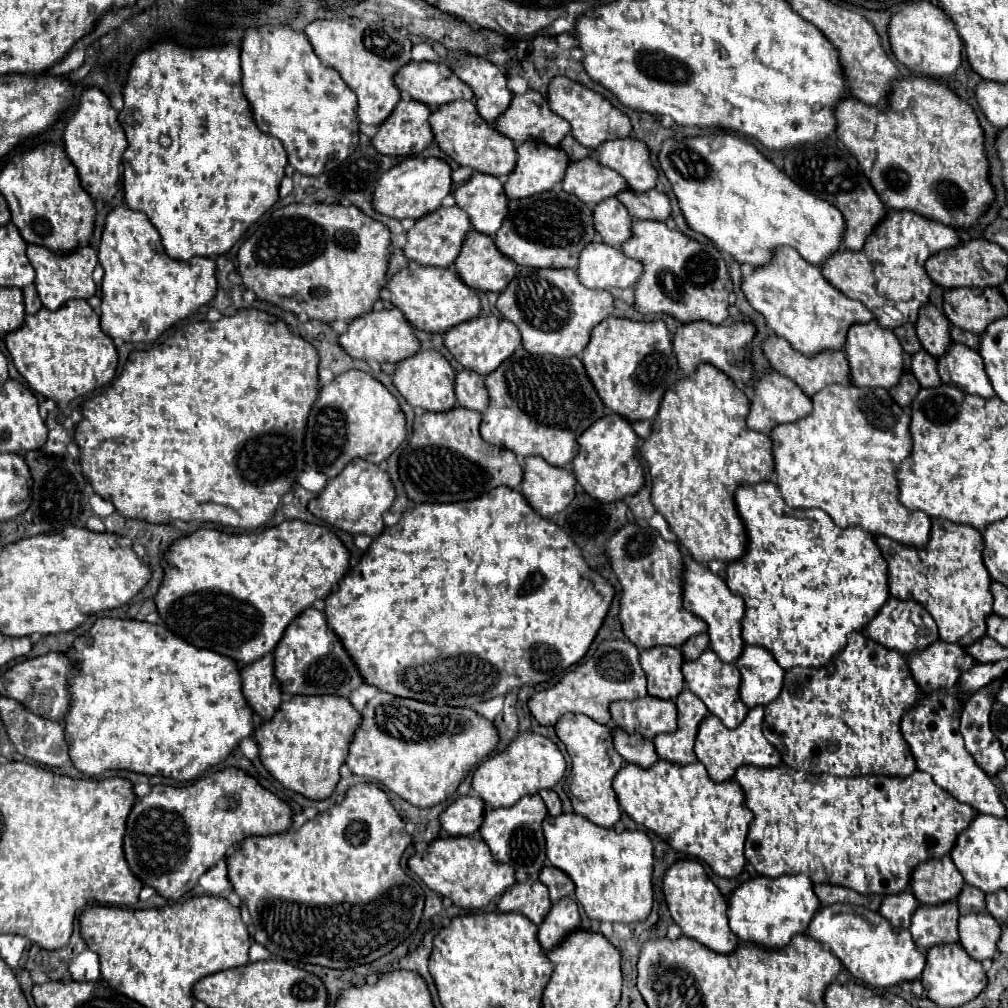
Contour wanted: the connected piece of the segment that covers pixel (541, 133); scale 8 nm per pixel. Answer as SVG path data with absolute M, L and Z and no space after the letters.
M528 90L512 98L512 106L496 120L496 130L512 138L516 144L542 140L550 146L558 146L572 128L564 118L550 110L548 100L540 92Z

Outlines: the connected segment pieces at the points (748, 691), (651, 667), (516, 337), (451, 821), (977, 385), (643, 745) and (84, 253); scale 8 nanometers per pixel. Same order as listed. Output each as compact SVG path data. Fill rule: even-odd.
M746 646L736 660L742 674L740 698L748 708L774 702L784 686L784 668L760 646Z
M654 646L642 650L640 664L648 676L648 694L664 700L676 700L680 696L680 690L684 690L684 656L680 648Z
M478 316L470 322L464 322L462 326L454 326L452 330L448 330L444 334L444 344L464 368L470 368L470 370L476 370L482 376L488 376L506 358L510 358L516 352L518 346L522 346L522 336L520 336L520 330L504 318Z
M480 796L456 798L440 816L446 836L470 836L476 834L484 822L486 804Z
M952 344L948 352L938 358L938 372L944 384L956 386L968 394L978 394L984 398L996 396L984 370L982 356L964 344Z
M610 724L610 728L614 730L614 746L628 764L650 768L652 764L658 762L658 754L652 740L640 738L640 734L624 734L614 724Z
M30 244L28 246L28 258L30 258L30 264L36 270L34 284L36 284L36 290L38 290L38 296L42 300L44 308L58 310L68 300L74 300L74 298L88 300L90 296L96 294L96 284L92 280L92 272L94 272L94 268L98 264L98 256L96 256L96 252L90 246L78 248L78 250L70 252L68 256L66 254L64 256L56 256L56 254L52 254L46 248Z

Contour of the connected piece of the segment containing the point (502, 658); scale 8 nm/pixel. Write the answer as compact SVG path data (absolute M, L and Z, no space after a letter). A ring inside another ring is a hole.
M498 486L496 490L468 502L418 504L416 508L406 510L396 526L384 528L384 532L366 550L362 560L350 570L350 574L346 574L340 588L326 598L324 614L328 618L330 628L342 638L344 648L352 652L354 662L360 666L360 674L364 674L368 684L374 684L380 690L390 692L394 696L416 698L422 702L446 706L474 706L478 702L504 696L510 692L510 688L536 686L546 680L552 680L572 664L580 662L588 652L592 640L596 638L612 606L614 594L614 586L610 586L596 570L588 566L580 546L566 534L566 530L562 530L562 526L538 516L522 492L512 490L508 486Z

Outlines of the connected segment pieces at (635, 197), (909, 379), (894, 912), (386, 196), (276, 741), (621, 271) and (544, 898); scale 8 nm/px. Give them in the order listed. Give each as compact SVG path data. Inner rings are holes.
M656 188L642 194L634 190L626 190L626 192L620 192L616 198L628 208L628 212L634 218L640 218L640 220L664 222L672 212L670 198L664 192L658 192Z
M904 370L904 378L900 380L900 386L896 386L896 390L892 390L890 394L896 398L896 402L900 402L900 406L908 408L912 404L912 400L916 398L918 390L920 390L920 382L912 376L910 370Z
M912 892L894 894L894 896L886 896L882 900L880 914L884 914L888 918L888 922L892 922L892 926L910 928L912 914L918 910L918 906L920 904L918 904L918 900L914 898Z
M412 156L396 164L384 178L380 178L374 194L374 208L386 216L404 220L404 218L422 218L434 212L442 200L452 192L452 168L442 158L422 158Z
M292 696L284 700L278 714L256 728L262 764L288 790L310 800L326 800L340 782L340 768L348 756L362 714L340 696Z
M602 240L590 242L580 254L580 266L576 270L580 282L588 288L612 290L634 288L644 272L640 260L626 256L620 248L608 246Z
M526 882L512 886L512 890L508 890L500 898L498 908L502 912L520 912L536 926L540 926L548 916L552 902L548 896L548 888L542 882Z

